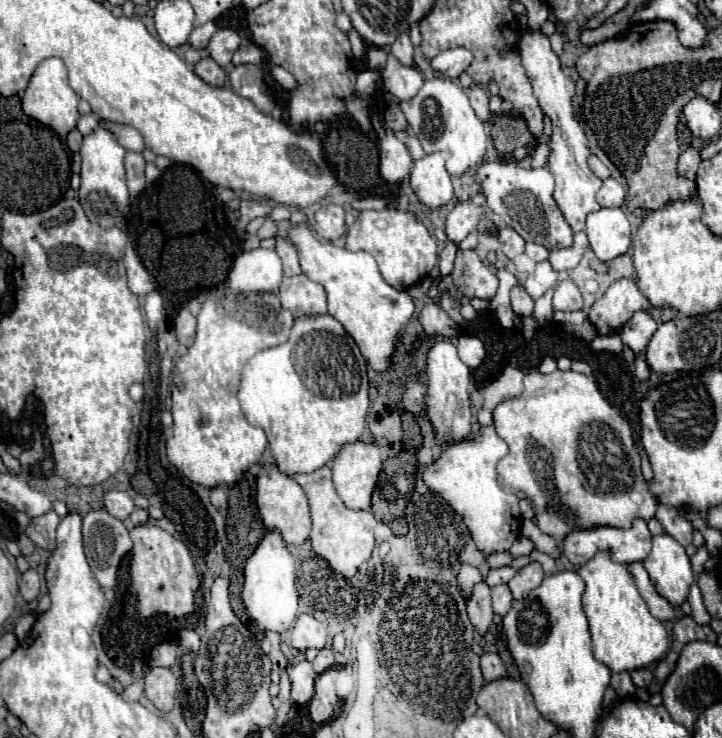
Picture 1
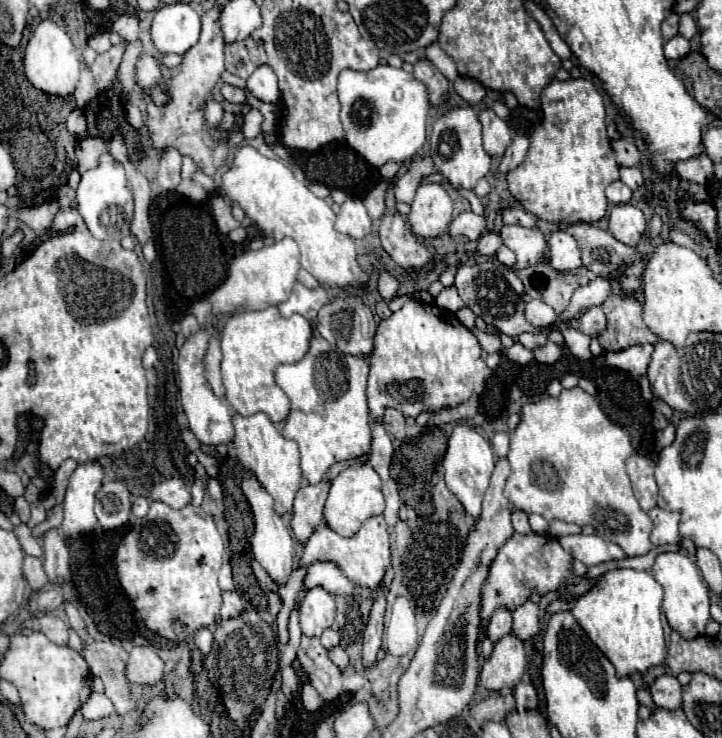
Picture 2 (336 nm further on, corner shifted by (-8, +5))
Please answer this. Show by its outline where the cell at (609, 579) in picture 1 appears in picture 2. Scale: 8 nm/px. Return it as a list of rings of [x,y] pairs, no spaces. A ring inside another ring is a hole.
[[[622,568],[606,572],[590,592],[576,600],[572,616],[600,652],[614,664],[618,678],[626,678],[634,672],[642,674],[664,662],[666,642],[660,622],[662,596],[662,586],[650,572]]]

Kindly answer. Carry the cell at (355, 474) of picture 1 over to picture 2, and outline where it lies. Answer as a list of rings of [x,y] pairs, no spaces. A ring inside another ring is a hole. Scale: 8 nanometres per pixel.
[[[354,464],[342,470],[330,486],[330,494],[324,508],[324,522],[340,536],[354,536],[364,520],[384,512],[384,496],[380,476],[370,464]]]

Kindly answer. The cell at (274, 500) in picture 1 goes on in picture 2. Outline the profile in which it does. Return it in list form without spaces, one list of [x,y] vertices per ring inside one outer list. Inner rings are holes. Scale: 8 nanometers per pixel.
[[[256,412],[252,416],[234,414],[232,424],[234,424],[234,440],[228,444],[228,454],[238,458],[244,470],[256,476],[262,488],[270,492],[270,496],[274,498],[274,510],[278,514],[292,512],[294,496],[302,486],[298,444],[294,444],[292,440],[286,440],[264,412]]]

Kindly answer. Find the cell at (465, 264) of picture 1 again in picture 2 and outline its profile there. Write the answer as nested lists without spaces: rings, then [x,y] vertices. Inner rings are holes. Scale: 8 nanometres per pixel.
[[[486,260],[480,264],[464,264],[456,270],[456,290],[464,304],[480,316],[486,324],[492,324],[498,332],[518,338],[524,332],[534,332],[534,326],[524,318],[524,286],[512,268],[498,260]]]

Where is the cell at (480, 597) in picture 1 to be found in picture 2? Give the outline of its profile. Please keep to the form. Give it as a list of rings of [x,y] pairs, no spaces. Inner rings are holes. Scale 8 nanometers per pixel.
[[[510,634],[502,638],[498,644],[494,644],[490,660],[484,662],[480,682],[490,692],[512,690],[522,680],[524,668],[526,668],[524,644],[514,634]]]

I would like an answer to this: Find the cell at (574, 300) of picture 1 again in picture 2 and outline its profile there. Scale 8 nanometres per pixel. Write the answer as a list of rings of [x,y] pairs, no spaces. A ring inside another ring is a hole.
[[[598,306],[588,308],[578,318],[578,328],[584,334],[588,334],[588,336],[598,336],[598,332],[602,332],[602,328],[606,328],[606,316],[604,316],[604,312]]]

